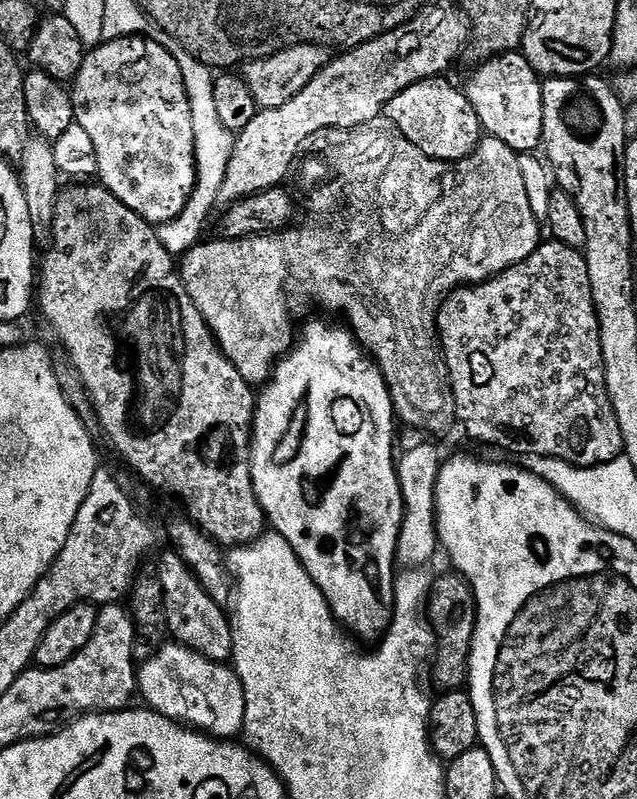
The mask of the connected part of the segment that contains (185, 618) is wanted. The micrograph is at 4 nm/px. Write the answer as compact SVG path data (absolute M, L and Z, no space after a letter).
M175 552L168 553L160 560L158 575L162 582L162 594L166 606L166 622L171 639L177 644L184 644L190 650L202 654L211 660L221 662L232 658L232 622L229 613L198 582L198 578L186 562Z

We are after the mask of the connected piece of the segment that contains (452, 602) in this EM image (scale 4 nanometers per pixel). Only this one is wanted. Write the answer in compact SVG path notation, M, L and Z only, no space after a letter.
M459 574L437 575L427 600L426 617L436 633L436 653L430 676L444 690L460 690L468 683L468 659L476 629L476 599L468 581Z

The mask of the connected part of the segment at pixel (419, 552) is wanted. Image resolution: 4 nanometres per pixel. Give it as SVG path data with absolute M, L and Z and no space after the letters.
M426 442L414 450L404 452L397 461L399 488L402 490L405 518L400 528L397 561L407 567L425 567L439 549L436 533L436 488L442 455Z

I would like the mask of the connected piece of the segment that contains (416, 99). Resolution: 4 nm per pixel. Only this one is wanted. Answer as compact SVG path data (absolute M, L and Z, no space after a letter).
M448 78L423 80L390 98L382 113L422 154L435 160L461 160L471 156L480 145L482 129L478 114L470 106L467 95L460 92Z

